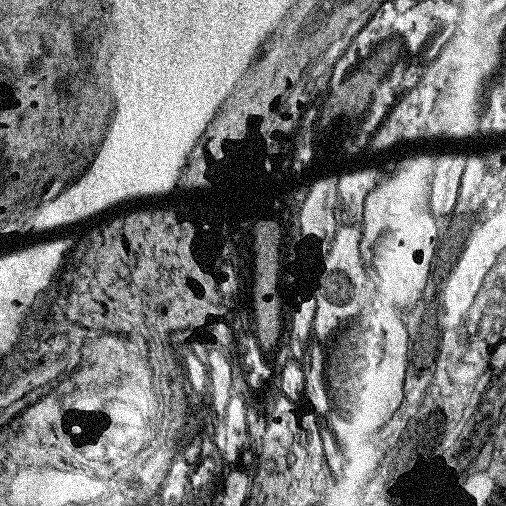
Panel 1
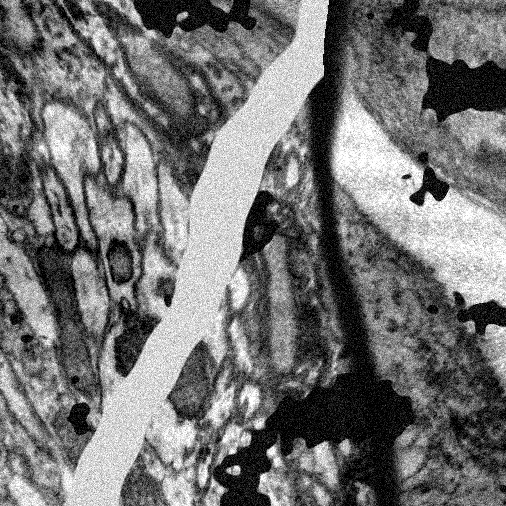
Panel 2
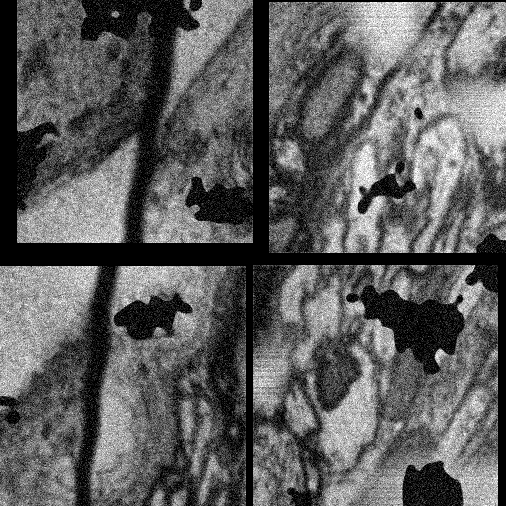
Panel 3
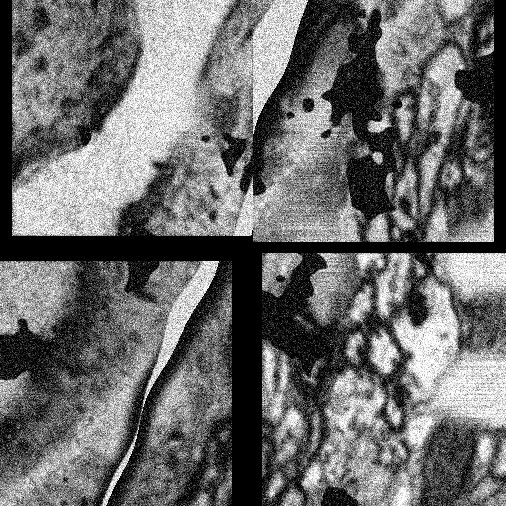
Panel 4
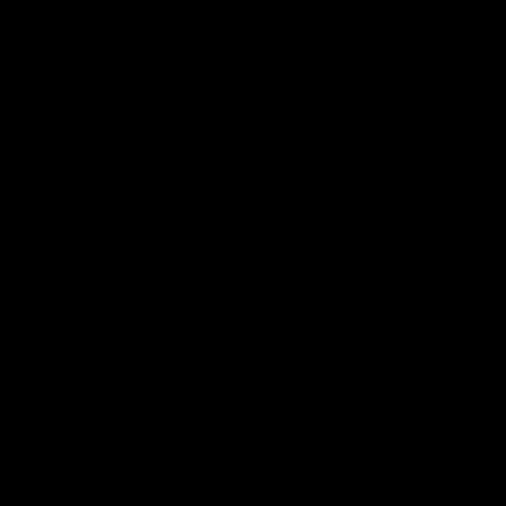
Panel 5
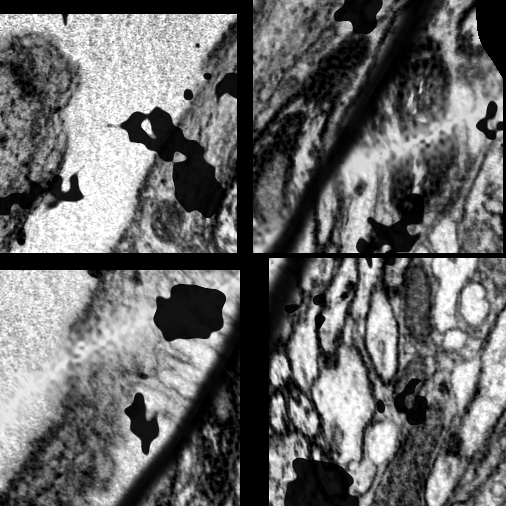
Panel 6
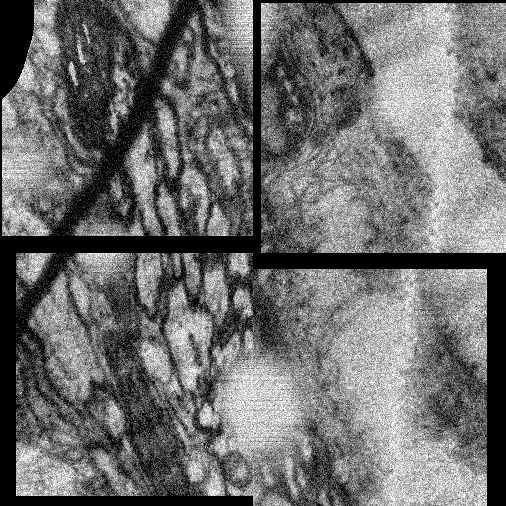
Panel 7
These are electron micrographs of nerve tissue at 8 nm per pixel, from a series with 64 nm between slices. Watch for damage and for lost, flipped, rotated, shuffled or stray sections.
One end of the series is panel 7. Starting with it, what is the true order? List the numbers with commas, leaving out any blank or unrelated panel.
7, 6, 4, 3, 2, 1

